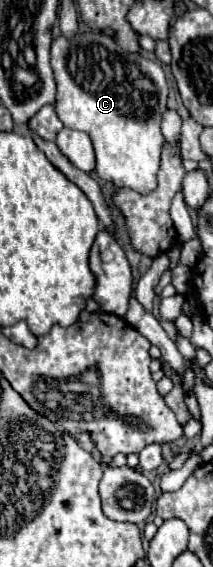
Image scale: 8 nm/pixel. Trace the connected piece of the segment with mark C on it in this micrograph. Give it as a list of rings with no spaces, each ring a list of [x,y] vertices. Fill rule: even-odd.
[[[79,32],[71,40],[65,40],[63,36],[53,40],[51,68],[57,82],[55,112],[67,128],[83,130],[89,134],[97,156],[95,172],[99,178],[109,180],[115,186],[131,188],[139,194],[153,192],[157,184],[155,176],[159,170],[159,152],[163,146],[159,124],[161,114],[167,110],[167,80],[161,66],[143,58],[141,54],[129,54],[121,50],[113,38],[101,32]]]

